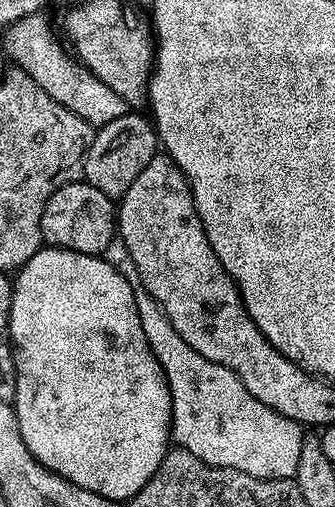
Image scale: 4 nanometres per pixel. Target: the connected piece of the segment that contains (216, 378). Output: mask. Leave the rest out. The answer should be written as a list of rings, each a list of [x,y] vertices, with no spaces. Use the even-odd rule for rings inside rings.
[[[134,277],[130,284],[140,313],[140,325],[144,325],[144,337],[162,367],[170,390],[173,442],[213,467],[227,467],[261,479],[294,479],[304,438],[303,424],[276,413],[276,409],[268,409],[264,401],[256,401],[256,397],[244,389],[236,373],[224,365],[216,365],[216,361],[208,361],[208,357],[200,357],[200,353],[172,329],[168,317],[141,281]]]

